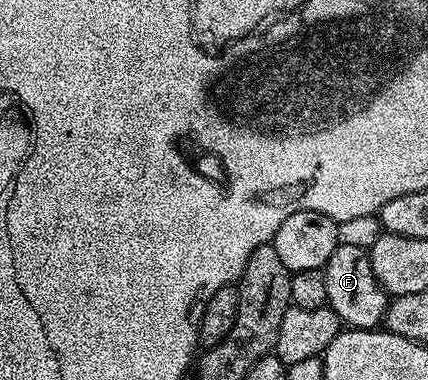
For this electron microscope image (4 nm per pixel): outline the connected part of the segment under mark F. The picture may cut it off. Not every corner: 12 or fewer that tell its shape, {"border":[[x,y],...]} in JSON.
{"border":[[338,245],[322,269],[327,307],[375,329],[390,303],[369,249]]}

